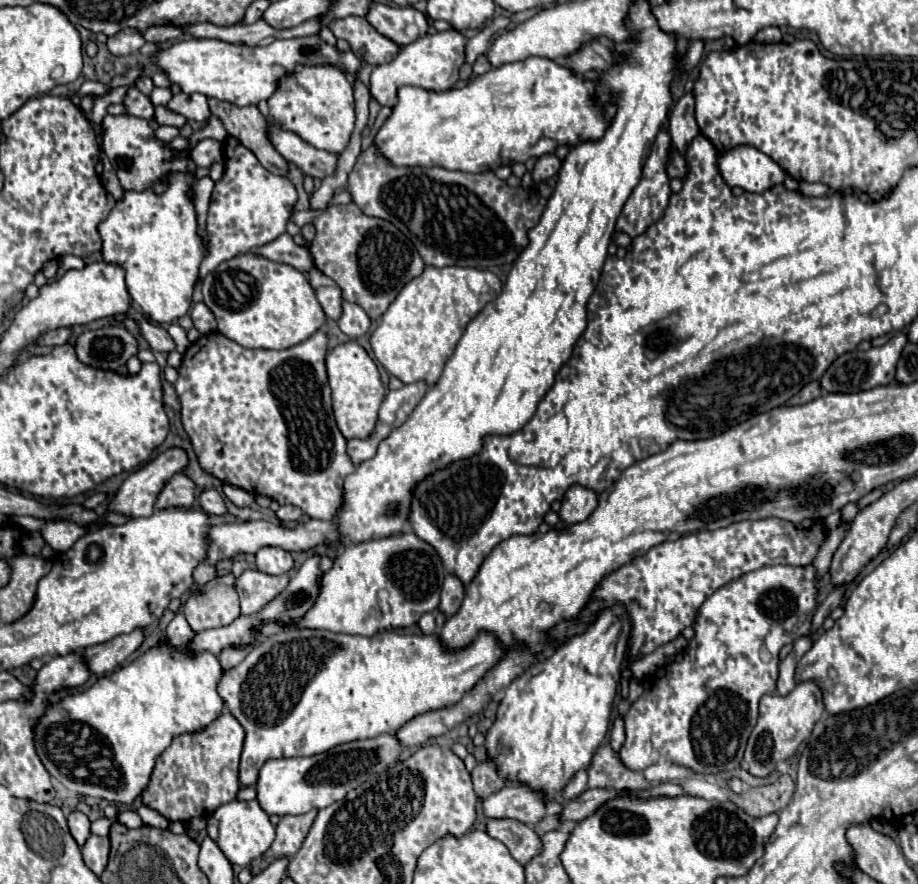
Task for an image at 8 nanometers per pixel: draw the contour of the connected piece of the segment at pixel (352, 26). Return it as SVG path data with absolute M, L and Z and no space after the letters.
M347 16L333 20L329 24L329 30L335 34L335 38L347 40L361 62L373 66L387 64L401 50L399 44L379 34L363 16Z

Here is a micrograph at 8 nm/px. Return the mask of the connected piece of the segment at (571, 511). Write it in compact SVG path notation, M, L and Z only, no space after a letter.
M575 484L573 488L569 488L569 492L563 498L561 510L559 510L559 518L565 524L577 524L589 518L589 514L597 508L597 494L585 486Z

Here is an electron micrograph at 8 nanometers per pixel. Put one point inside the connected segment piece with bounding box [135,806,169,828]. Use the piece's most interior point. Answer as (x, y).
(149, 816)

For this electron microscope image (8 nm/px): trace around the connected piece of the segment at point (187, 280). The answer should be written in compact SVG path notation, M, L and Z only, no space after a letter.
M173 172L173 176L165 180L167 188L163 194L155 194L153 190L125 190L107 220L97 226L103 242L103 262L117 264L125 270L131 300L157 324L175 322L189 312L199 264L205 256L191 198L195 180L197 176L193 172Z

